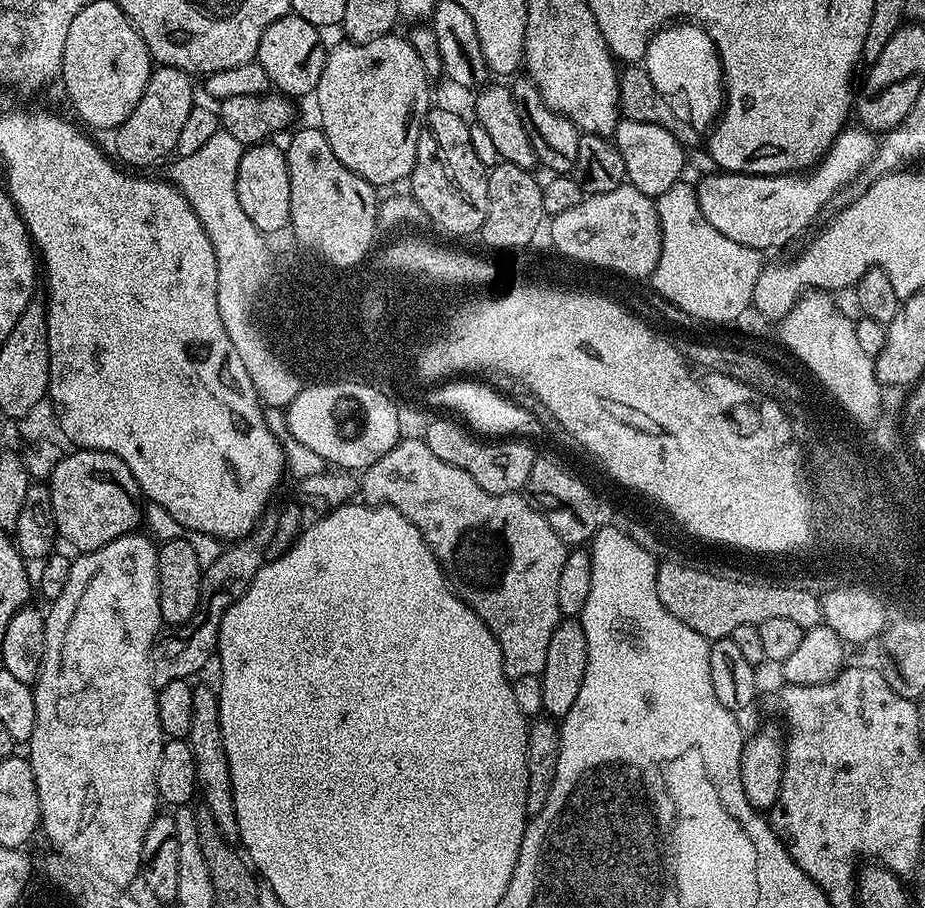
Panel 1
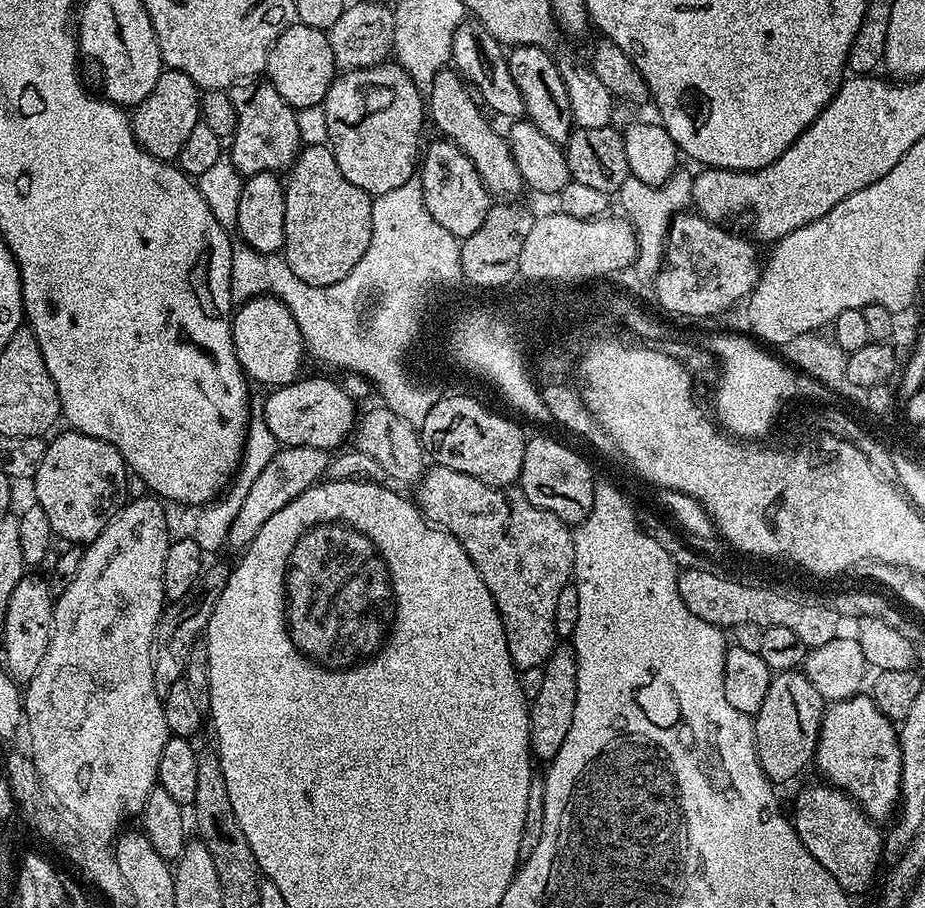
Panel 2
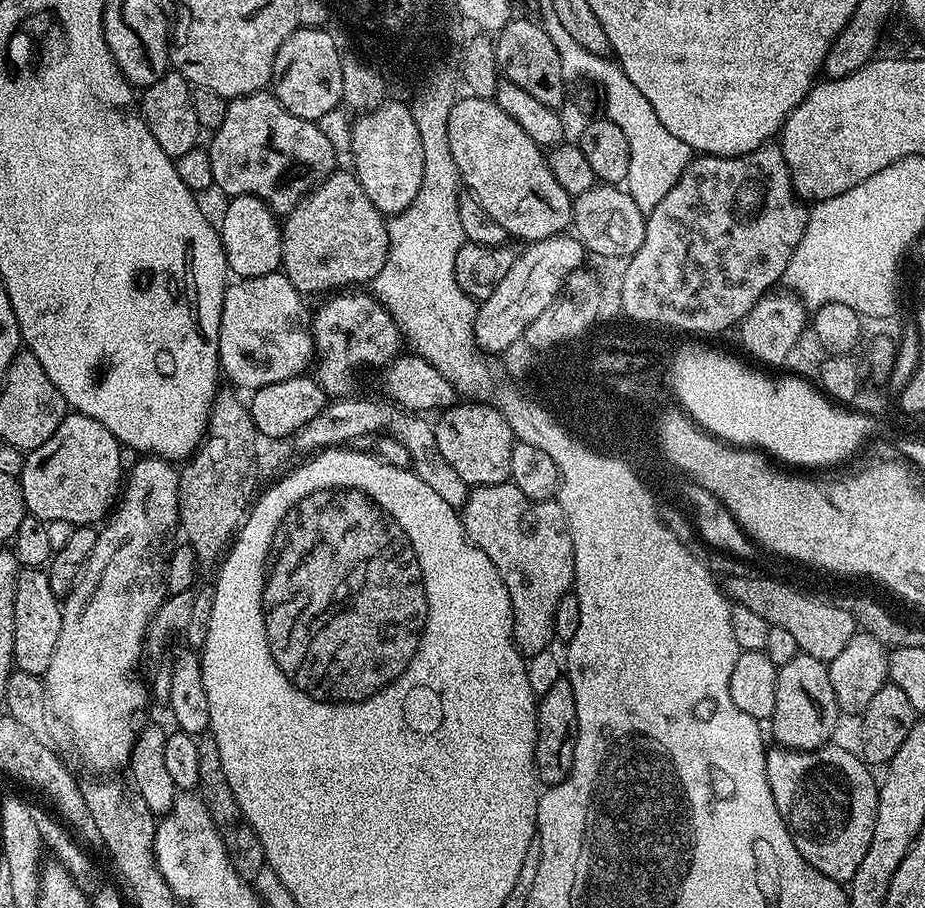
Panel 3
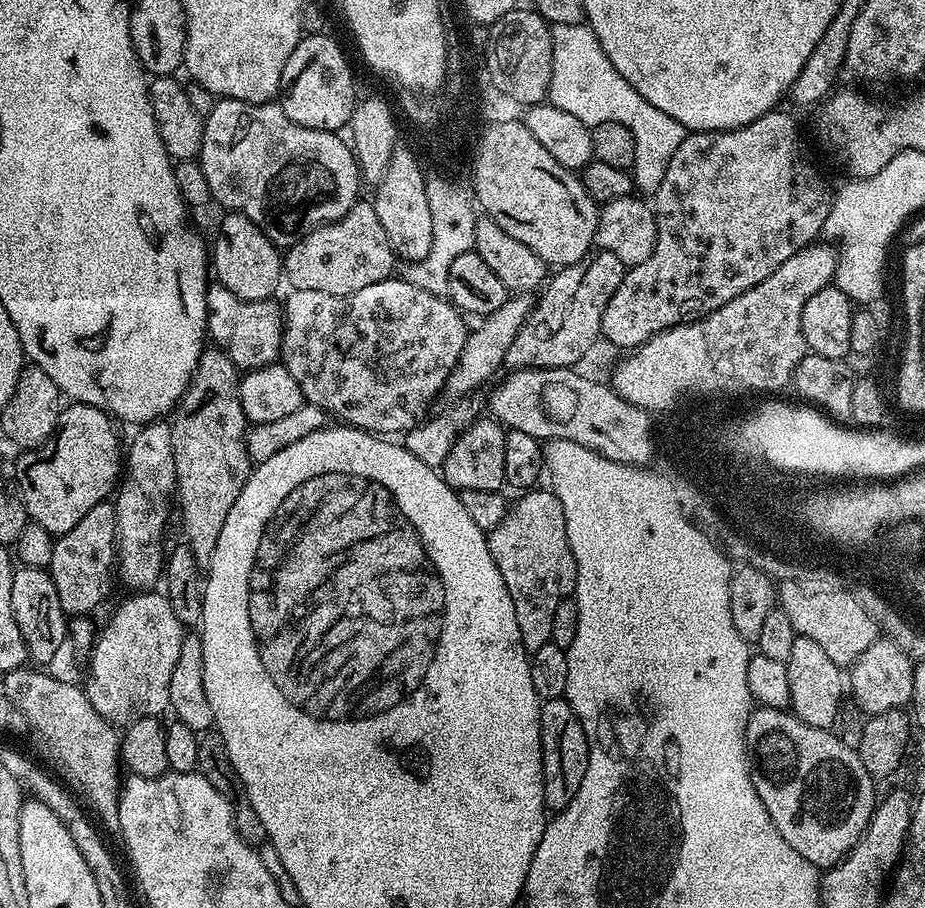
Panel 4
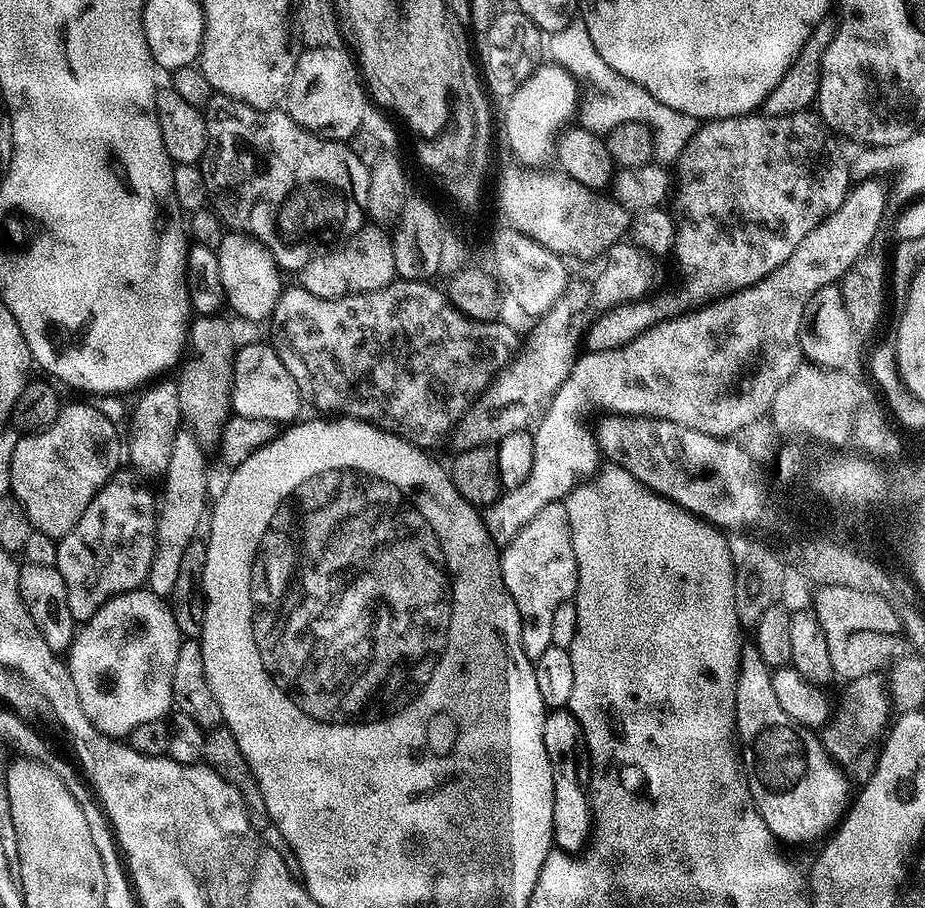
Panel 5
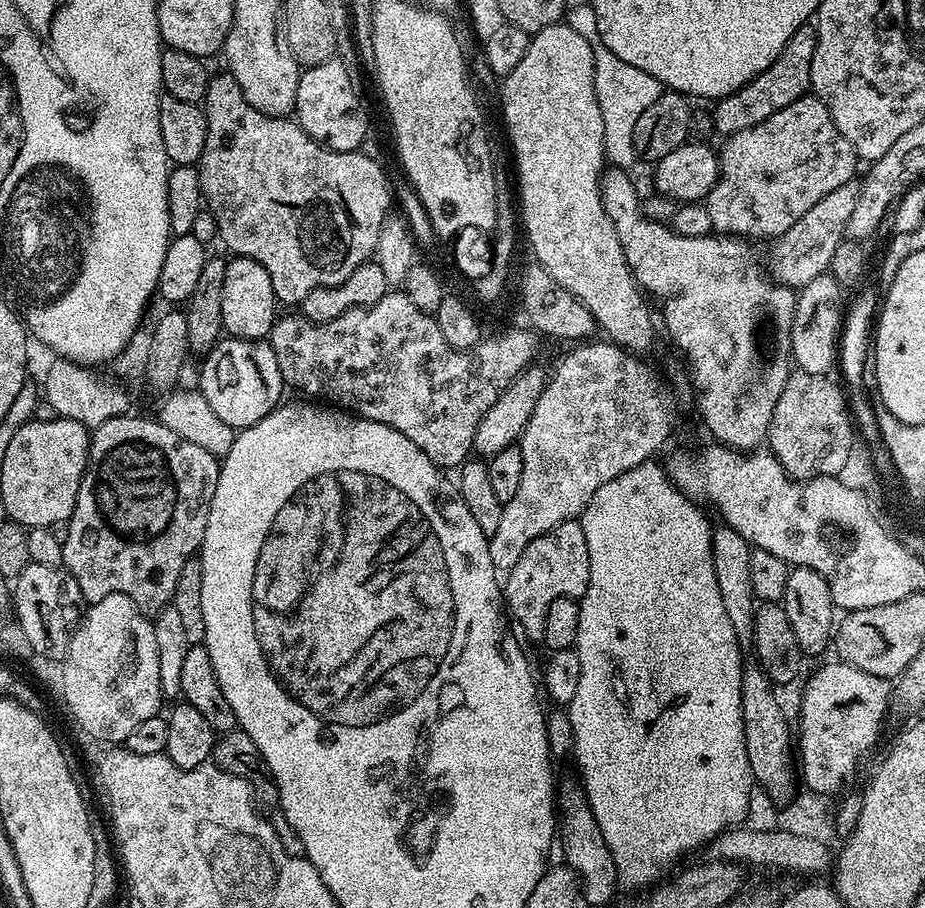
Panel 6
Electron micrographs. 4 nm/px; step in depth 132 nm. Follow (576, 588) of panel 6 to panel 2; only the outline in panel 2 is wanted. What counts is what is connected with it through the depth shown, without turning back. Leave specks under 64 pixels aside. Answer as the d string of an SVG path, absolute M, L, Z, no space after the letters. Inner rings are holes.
M441 464L429 467L415 488L414 503L428 523L449 532L460 543L462 550L466 550L478 574L482 574L482 582L486 582L486 590L490 590L494 606L502 618L506 646L514 666L517 670L523 670L544 665L558 647L554 626L554 606L558 603L558 593L574 576L573 529L550 514L550 510L534 506L534 502L527 500L519 487L495 488L486 482L478 482L478 478L470 478L470 474L450 470Z

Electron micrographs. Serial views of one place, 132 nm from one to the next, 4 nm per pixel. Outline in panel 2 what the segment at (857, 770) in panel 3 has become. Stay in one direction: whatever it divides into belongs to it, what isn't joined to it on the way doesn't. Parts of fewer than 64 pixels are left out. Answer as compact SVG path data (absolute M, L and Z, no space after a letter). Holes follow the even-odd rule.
M827 782L819 783L797 794L796 809L790 812L792 827L802 846L830 870L834 882L838 882L844 892L864 892L875 882L876 871L880 868L882 832L876 829L879 828L877 821L871 820L847 792Z

